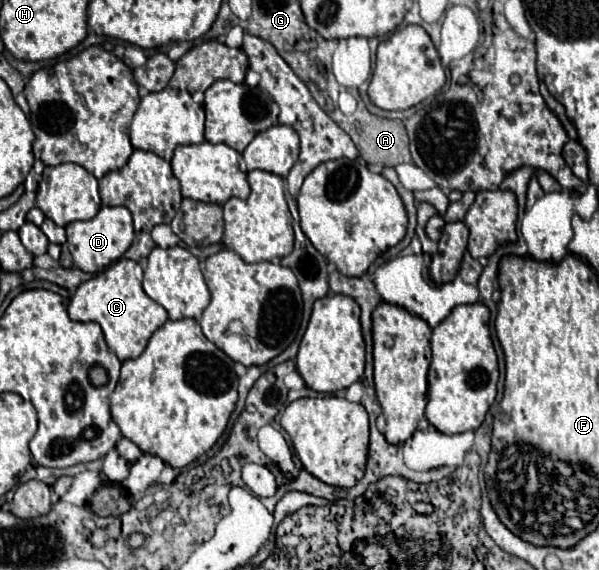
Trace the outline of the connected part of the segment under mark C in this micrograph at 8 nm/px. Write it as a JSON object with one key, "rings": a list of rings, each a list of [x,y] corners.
{"rings":[[[119,258],[97,276],[79,284],[75,296],[69,302],[69,318],[77,322],[97,322],[103,328],[107,346],[117,354],[121,362],[141,356],[151,334],[169,318],[167,312],[163,312],[163,306],[155,304],[155,300],[143,292],[141,282],[141,266],[133,260]]]}

